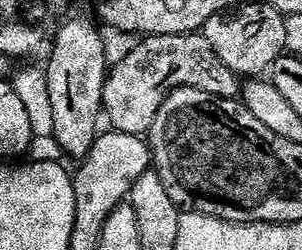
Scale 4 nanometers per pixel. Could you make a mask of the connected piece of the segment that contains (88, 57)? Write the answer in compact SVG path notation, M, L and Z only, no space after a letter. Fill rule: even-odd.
M69 19L58 29L53 39L53 52L45 67L55 120L52 142L58 143L74 161L83 160L91 153L99 134L97 122L103 119L101 102L107 74L105 43L97 32L98 24L90 19Z

